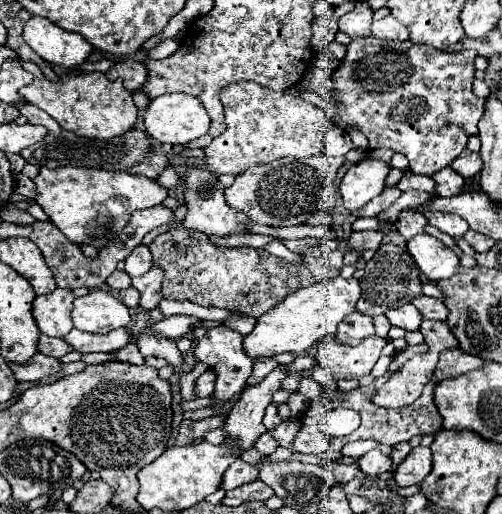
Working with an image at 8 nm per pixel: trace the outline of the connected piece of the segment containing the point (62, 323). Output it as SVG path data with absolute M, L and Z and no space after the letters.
M54 289L46 295L38 295L34 299L34 319L38 329L50 337L66 335L74 327L70 317L74 299L70 289Z

